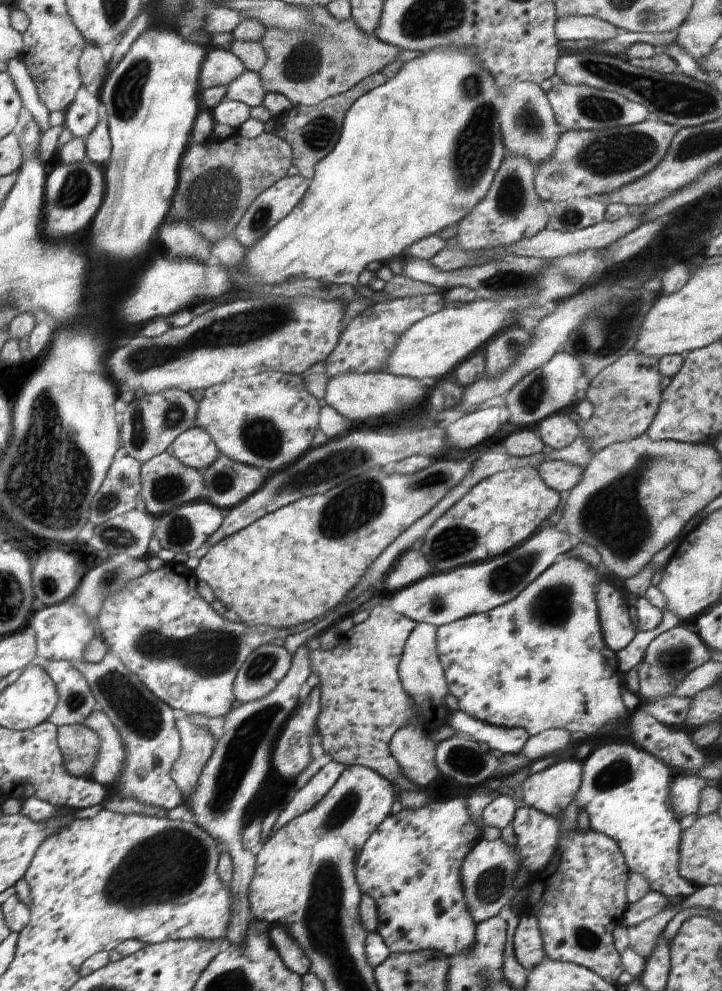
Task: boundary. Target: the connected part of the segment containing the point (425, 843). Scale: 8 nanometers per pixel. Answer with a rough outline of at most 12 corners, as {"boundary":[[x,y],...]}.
{"boundary":[[467,797],[386,816],[356,860],[390,952],[472,952]]}

